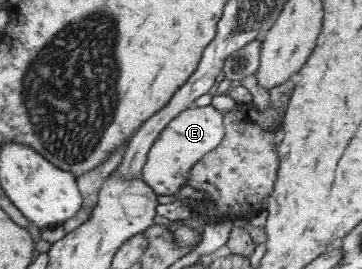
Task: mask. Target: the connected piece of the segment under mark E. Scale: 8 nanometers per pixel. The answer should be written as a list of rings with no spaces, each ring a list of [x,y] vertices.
[[[211,104],[208,106],[191,106],[175,117],[154,141],[150,147],[141,177],[157,196],[175,195],[187,184],[190,169],[201,160],[205,154],[217,148],[224,138],[224,116]]]

